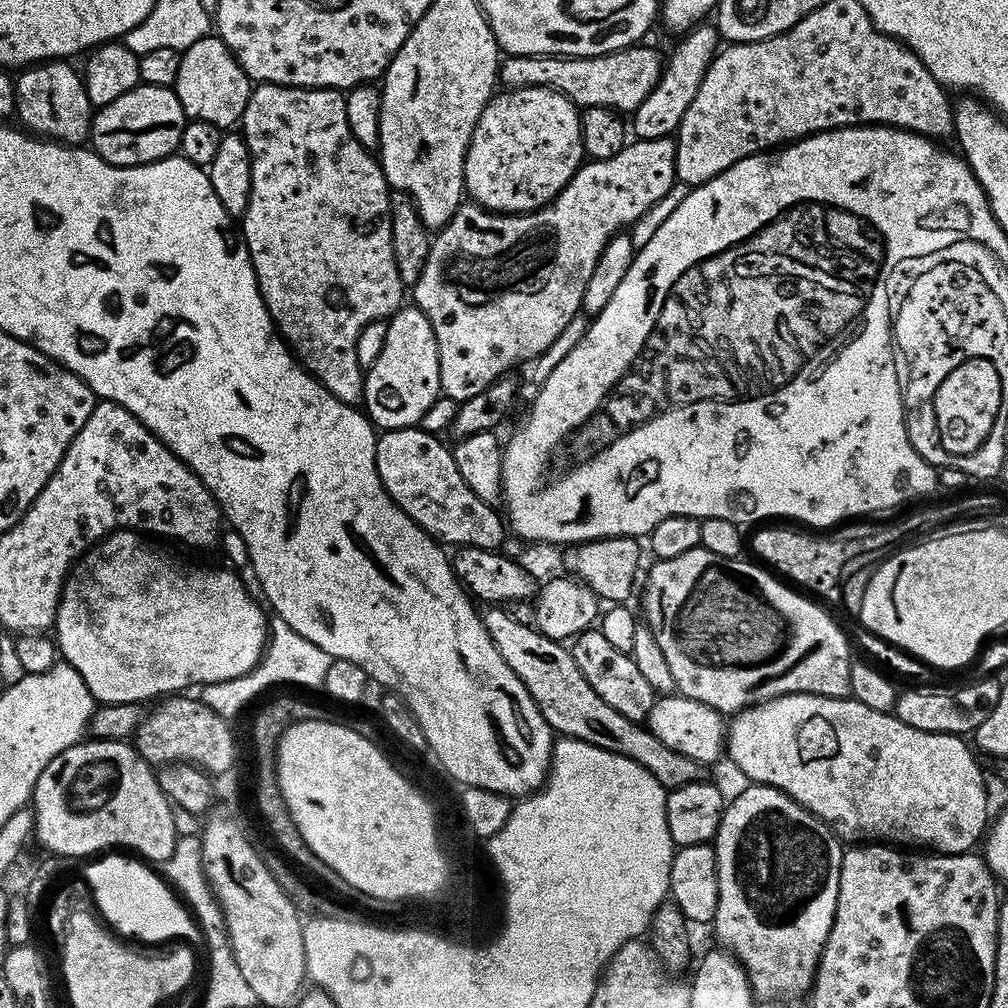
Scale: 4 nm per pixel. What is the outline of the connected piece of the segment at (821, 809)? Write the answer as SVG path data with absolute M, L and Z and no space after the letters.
M809 692L776 696L751 708L743 708L731 717L726 728L726 756L736 763L736 768L754 784L769 784L772 788L782 790L792 800L796 800L803 808L810 810L818 819L827 824L841 841L844 842L883 842L889 846L911 846L916 850L931 850L936 854L949 856L971 852L981 843L990 824L988 816L988 792L980 788L984 776L980 773L980 764L976 761L977 753L970 747L967 739L951 736L945 732L927 732L914 730L914 726L906 726L892 712L870 710L870 706L862 706L862 702L851 698L830 698L815 696Z

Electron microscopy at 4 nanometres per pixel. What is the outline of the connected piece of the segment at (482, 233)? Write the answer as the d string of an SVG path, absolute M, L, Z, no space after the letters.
M663 136L649 140L633 139L625 143L624 149L614 154L614 158L581 163L574 178L570 178L570 182L558 193L555 200L545 208L537 208L535 212L523 214L492 212L475 202L461 203L454 218L450 218L450 222L432 236L430 254L426 258L426 270L422 270L422 278L418 278L414 285L415 307L420 308L422 314L426 314L434 330L440 359L441 393L455 400L469 400L474 398L474 394L482 394L482 390L486 390L486 386L493 384L499 376L511 373L515 364L520 364L523 360L531 362L542 355L546 346L550 346L550 342L554 342L554 338L562 334L562 329L570 323L570 318L574 318L581 311L586 294L586 282L590 282L590 274L594 274L594 266L598 266L598 258L602 250L606 250L606 242L610 242L612 236L623 233L625 229L635 224L638 218L642 218L642 214L646 214L646 210L650 210L650 206L654 206L654 202L658 202L658 198L666 198L666 190L670 190L674 183L677 183L676 141L672 136Z

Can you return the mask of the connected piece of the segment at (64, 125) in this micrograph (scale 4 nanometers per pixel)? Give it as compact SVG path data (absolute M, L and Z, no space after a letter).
M67 59L45 60L43 64L33 64L21 71L15 77L16 81L16 111L15 119L20 119L19 123L27 131L49 140L55 140L57 144L70 144L80 146L91 137L92 118L94 109L90 98L86 98L86 86L84 77Z

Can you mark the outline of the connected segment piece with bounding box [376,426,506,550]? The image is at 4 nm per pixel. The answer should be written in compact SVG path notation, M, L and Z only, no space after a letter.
M419 426L381 431L376 437L376 469L386 494L437 542L444 542L448 524L452 524L461 545L499 549L504 528L506 532L505 517L466 486L462 474L458 474L452 448L440 440L443 439L439 435L423 432Z

